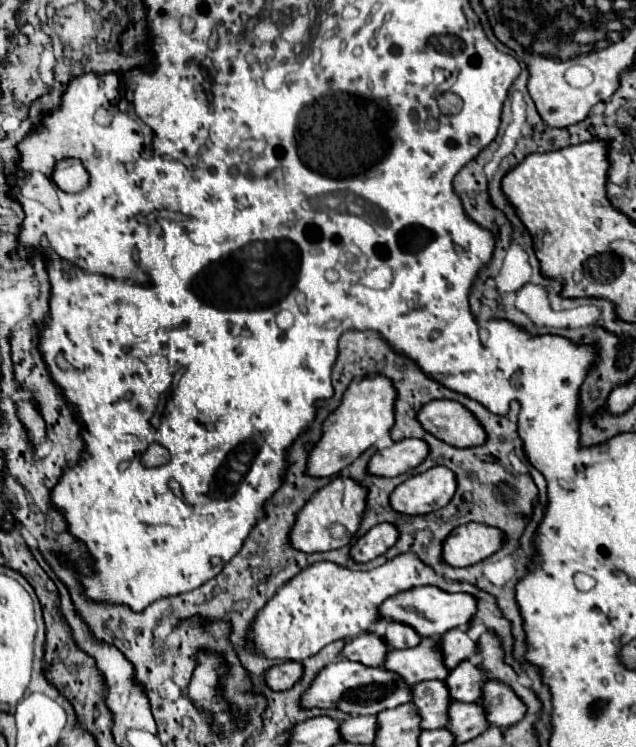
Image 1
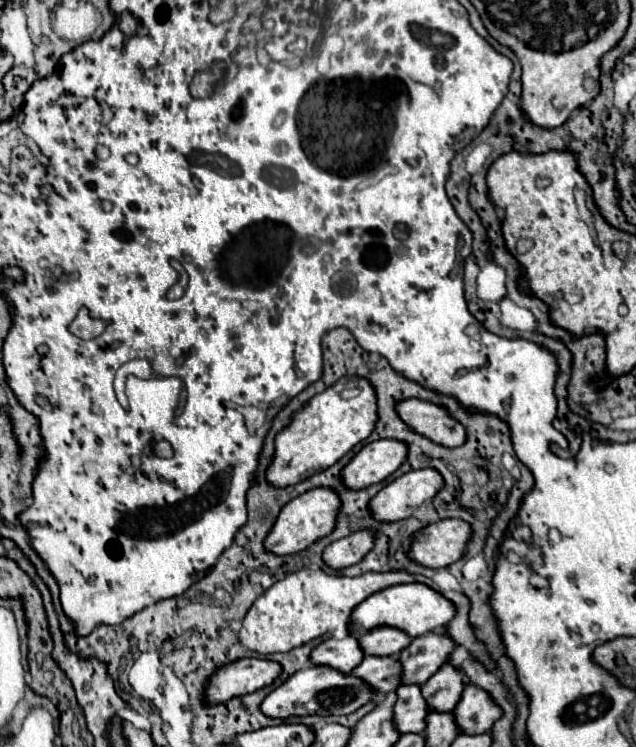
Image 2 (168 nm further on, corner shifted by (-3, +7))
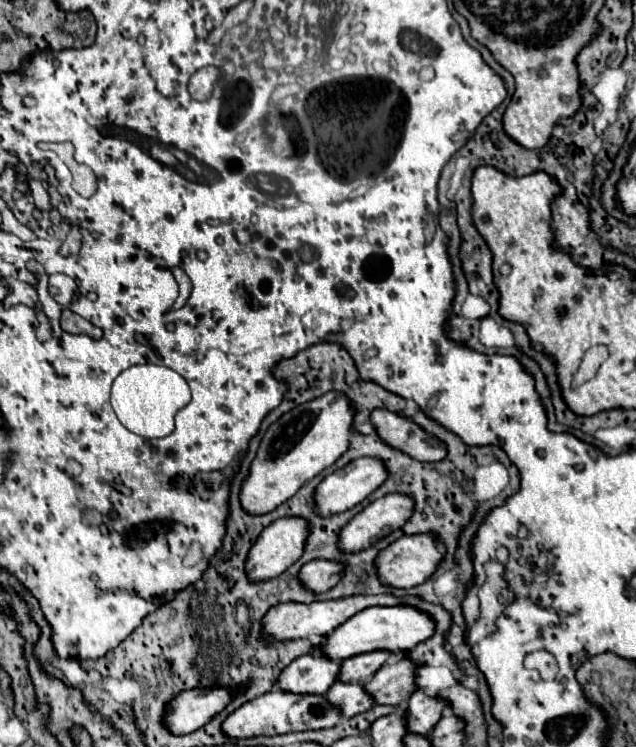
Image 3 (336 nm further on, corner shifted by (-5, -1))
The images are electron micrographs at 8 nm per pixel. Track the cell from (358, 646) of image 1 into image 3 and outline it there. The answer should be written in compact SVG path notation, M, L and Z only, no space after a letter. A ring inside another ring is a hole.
M315 651L315 653L303 655L303 657L295 659L291 665L287 665L283 669L283 675L279 675L279 679L277 679L277 687L281 691L295 693L295 695L323 695L337 681L337 675L339 675L339 663L329 661L325 655Z

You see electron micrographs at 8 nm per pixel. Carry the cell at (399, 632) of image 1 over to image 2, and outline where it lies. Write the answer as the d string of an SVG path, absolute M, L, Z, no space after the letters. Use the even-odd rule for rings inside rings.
M383 625L359 637L359 643L367 655L399 655L399 651L409 647L411 637L397 627Z

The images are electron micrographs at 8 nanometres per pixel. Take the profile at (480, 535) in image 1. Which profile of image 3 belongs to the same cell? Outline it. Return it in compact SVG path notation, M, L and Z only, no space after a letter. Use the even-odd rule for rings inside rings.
M431 533L409 535L409 537L401 537L401 539L393 541L383 551L379 551L379 559L375 559L375 573L379 575L379 581L387 587L409 589L409 587L425 583L435 573L441 557L443 557L443 553L439 553L439 549L437 549L435 535L431 535Z

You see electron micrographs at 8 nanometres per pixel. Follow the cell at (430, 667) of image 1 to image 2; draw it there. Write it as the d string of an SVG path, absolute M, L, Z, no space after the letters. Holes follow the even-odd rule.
M367 655L363 663L353 669L353 675L369 683L379 695L387 695L401 685L401 663L397 663L397 655Z

